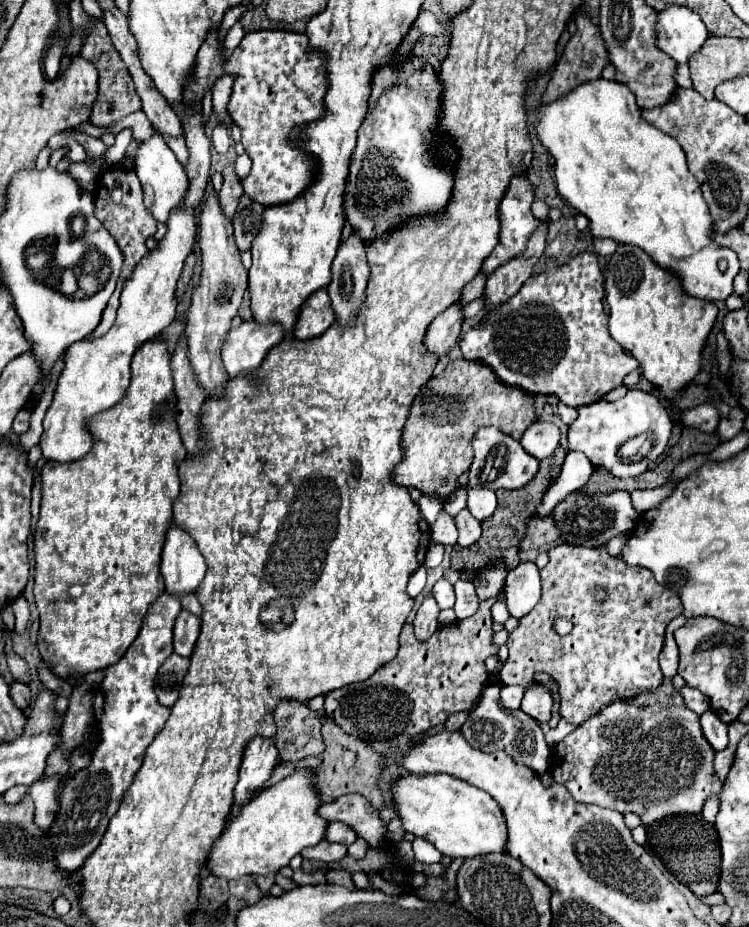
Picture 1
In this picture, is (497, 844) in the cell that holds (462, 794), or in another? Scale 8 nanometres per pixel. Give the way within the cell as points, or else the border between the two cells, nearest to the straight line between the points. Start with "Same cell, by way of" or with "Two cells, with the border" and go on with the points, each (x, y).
Same cell, by way of (469, 822)

